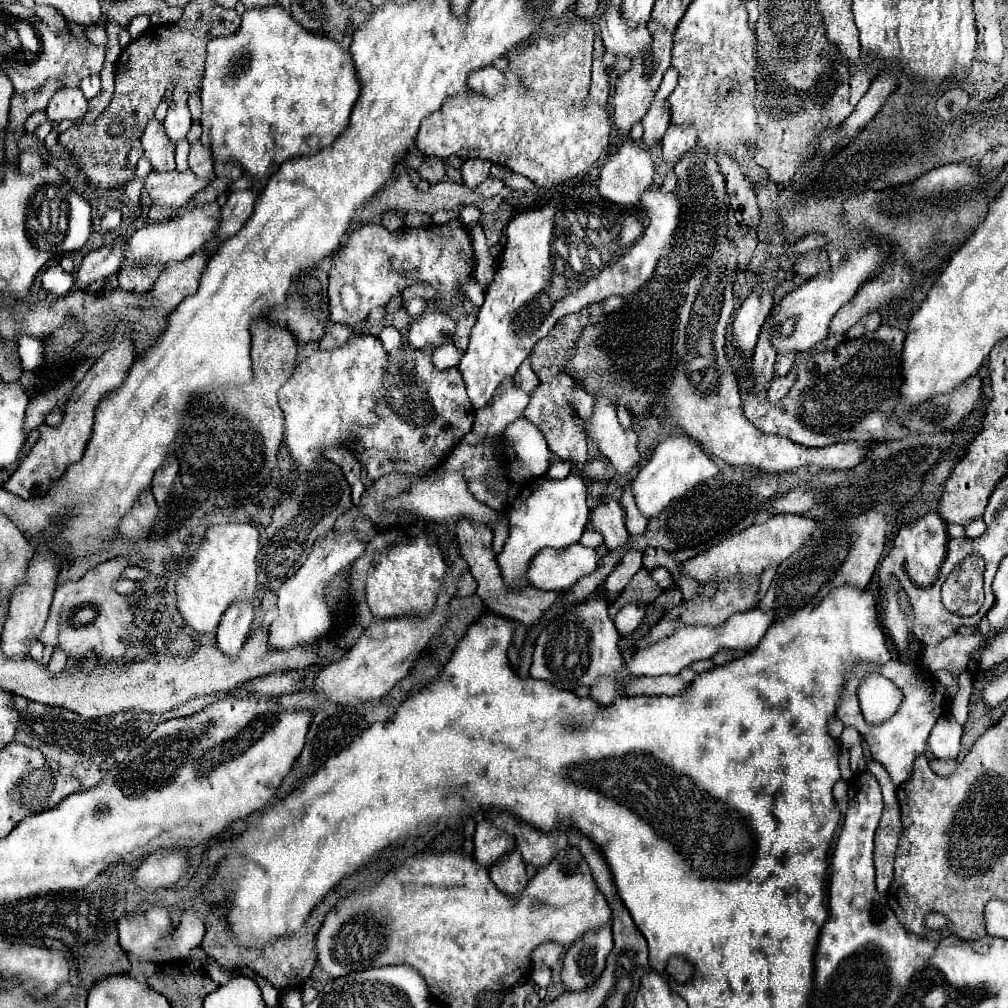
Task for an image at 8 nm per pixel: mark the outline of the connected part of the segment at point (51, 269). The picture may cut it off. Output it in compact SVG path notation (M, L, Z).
M51 263L43 271L41 279L43 279L43 289L57 295L57 297L65 297L73 287L73 277L69 273L65 273L59 263Z

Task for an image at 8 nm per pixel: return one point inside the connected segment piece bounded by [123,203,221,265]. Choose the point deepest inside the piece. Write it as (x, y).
(177, 239)

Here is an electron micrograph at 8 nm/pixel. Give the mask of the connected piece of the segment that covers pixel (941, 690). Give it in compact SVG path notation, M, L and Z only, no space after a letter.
M891 659L885 665L877 665L877 671L881 675L885 675L887 679L891 679L893 683L897 683L897 687L903 693L903 701L897 709L897 713L879 725L869 725L863 719L863 713L861 713L861 707L857 701L857 693L855 693L857 681L855 681L855 677L849 677L843 683L843 691L839 697L839 719L843 721L843 725L855 727L863 735L863 739L867 741L867 745L871 749L871 757L887 769L887 773L891 775L895 785L901 785L911 775L915 757L925 751L931 729L935 727L937 719L947 709L947 689L929 671L923 671L913 663L901 663L901 661Z

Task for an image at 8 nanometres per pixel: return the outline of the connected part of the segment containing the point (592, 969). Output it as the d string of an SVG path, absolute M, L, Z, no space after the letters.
M605 923L599 929L591 929L583 937L579 937L565 953L561 973L565 987L569 991L577 991L595 983L595 979L605 969L605 959L611 947L611 923Z

